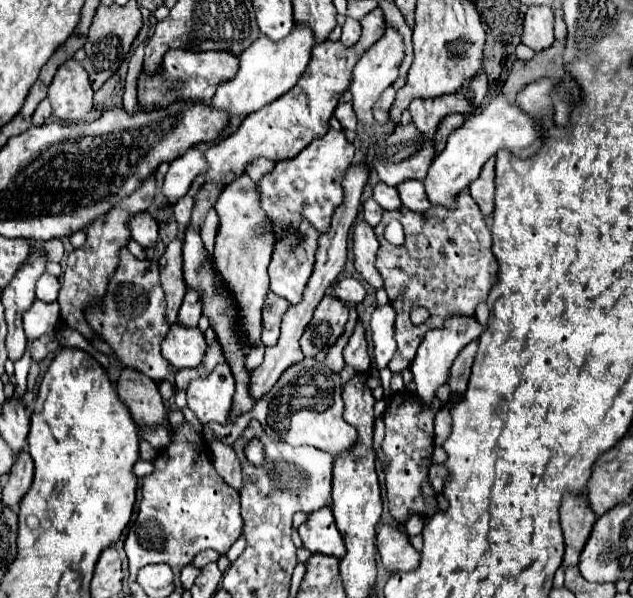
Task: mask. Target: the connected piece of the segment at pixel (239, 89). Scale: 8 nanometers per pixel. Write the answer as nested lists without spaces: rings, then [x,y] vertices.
[[[295,26],[291,34],[287,34],[287,38],[279,42],[271,42],[271,38],[267,36],[259,36],[257,42],[253,42],[239,56],[241,66],[239,66],[237,76],[229,82],[223,82],[217,88],[217,94],[213,96],[211,106],[225,110],[229,116],[233,114],[249,116],[251,112],[257,112],[265,104],[277,100],[281,94],[287,94],[297,84],[297,80],[301,78],[301,74],[305,72],[309,64],[311,48],[313,48],[311,30],[307,30],[305,26]]]

